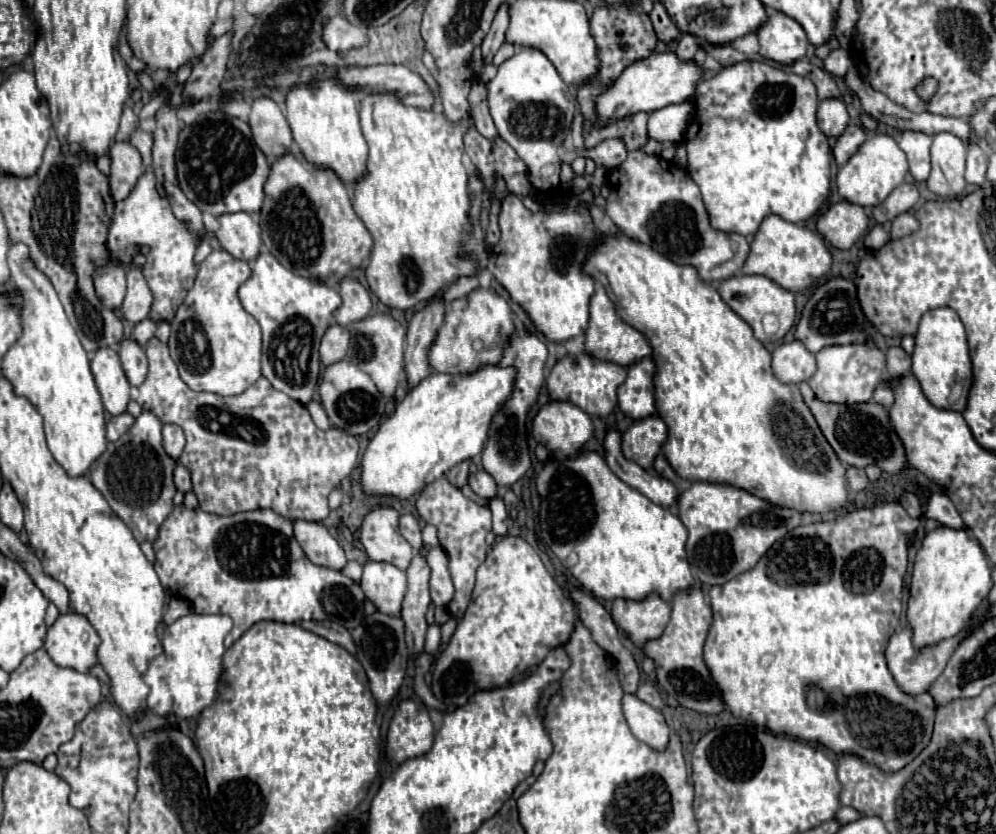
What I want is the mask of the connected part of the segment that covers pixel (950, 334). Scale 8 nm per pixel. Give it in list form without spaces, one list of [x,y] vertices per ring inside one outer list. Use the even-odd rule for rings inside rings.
[[[939,307],[927,311],[915,333],[915,349],[911,355],[911,371],[917,377],[927,399],[941,409],[963,411],[967,403],[967,393],[971,387],[971,359],[963,323],[959,315],[949,307]]]

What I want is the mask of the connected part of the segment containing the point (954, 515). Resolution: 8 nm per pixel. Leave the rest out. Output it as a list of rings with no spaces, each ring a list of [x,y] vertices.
[[[933,493],[927,505],[927,517],[939,521],[945,527],[965,527],[961,515],[957,513],[953,501],[947,495]]]

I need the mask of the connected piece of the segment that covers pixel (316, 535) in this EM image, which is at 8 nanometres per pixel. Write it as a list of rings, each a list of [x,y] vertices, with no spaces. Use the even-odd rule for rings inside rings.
[[[299,521],[293,527],[295,527],[295,539],[299,539],[299,545],[303,547],[311,563],[331,569],[343,569],[347,565],[343,549],[321,523]]]

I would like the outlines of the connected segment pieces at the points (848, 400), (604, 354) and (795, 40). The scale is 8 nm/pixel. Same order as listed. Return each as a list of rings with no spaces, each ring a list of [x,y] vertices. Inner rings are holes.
[[[873,343],[825,347],[815,357],[817,357],[817,373],[807,383],[815,391],[817,399],[821,399],[823,403],[853,405],[871,401],[873,391],[885,373],[885,355]]]
[[[597,283],[595,287],[595,293],[591,297],[591,307],[589,307],[589,325],[585,329],[585,351],[589,355],[593,355],[595,359],[601,359],[601,361],[611,361],[611,363],[617,363],[621,367],[627,367],[627,365],[633,365],[637,361],[641,361],[643,357],[651,355],[651,347],[647,343],[647,339],[637,331],[633,329],[631,325],[623,323],[619,319],[619,315],[615,313],[615,307],[611,303],[611,299],[607,297],[605,289]]]
[[[775,11],[769,19],[757,29],[761,51],[759,55],[781,65],[791,65],[793,61],[805,57],[807,35],[803,27],[789,15]]]

